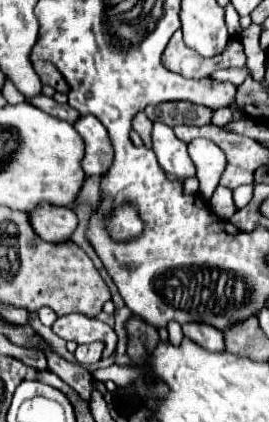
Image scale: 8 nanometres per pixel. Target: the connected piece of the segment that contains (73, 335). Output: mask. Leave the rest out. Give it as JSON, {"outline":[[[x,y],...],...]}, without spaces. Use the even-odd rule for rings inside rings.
{"outline":[[[69,313],[65,317],[59,317],[51,325],[51,329],[61,339],[75,341],[79,345],[101,341],[105,345],[102,359],[113,355],[113,351],[117,347],[117,335],[115,335],[113,327],[109,327],[107,323],[103,323],[95,317],[87,317],[87,315],[81,315],[81,313]]]}

